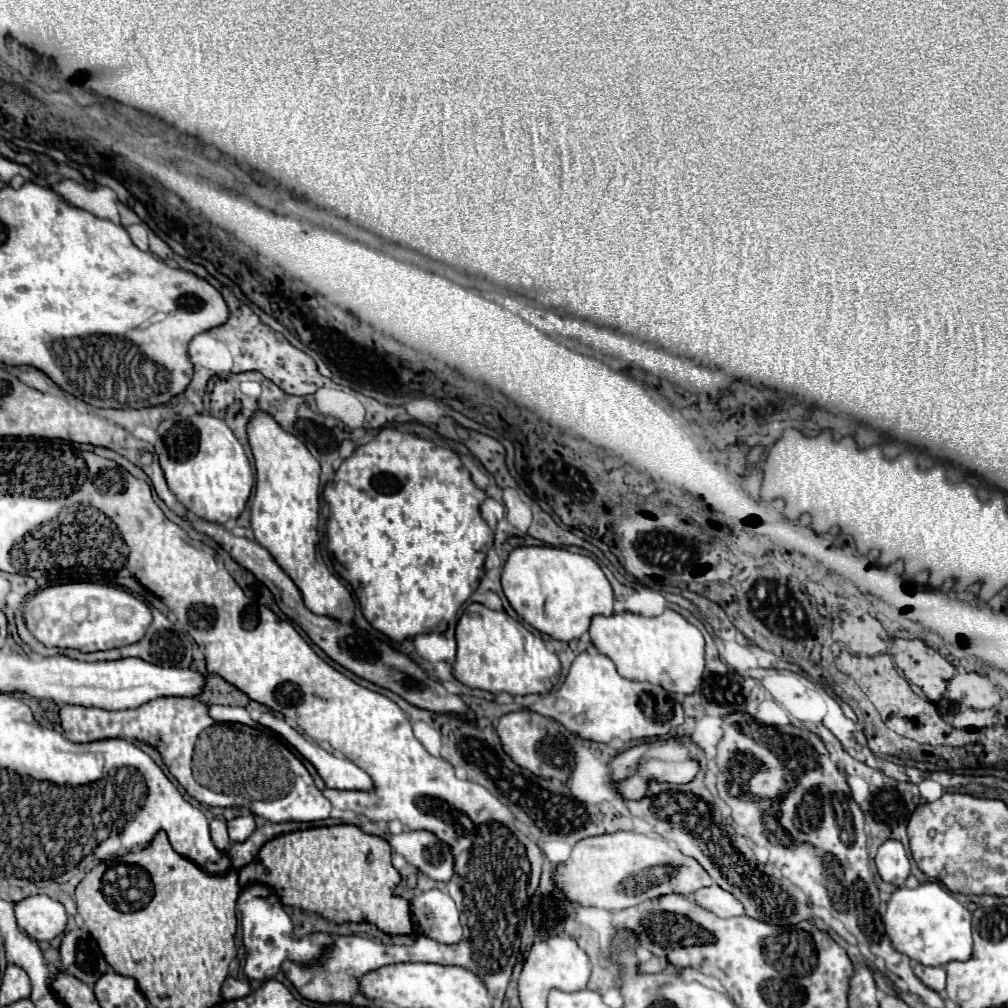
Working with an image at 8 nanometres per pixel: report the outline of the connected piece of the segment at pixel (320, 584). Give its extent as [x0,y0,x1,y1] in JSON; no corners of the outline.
[248,412,354,624]

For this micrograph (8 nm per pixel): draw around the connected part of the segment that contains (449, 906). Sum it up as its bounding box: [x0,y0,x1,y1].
[410,890,462,944]

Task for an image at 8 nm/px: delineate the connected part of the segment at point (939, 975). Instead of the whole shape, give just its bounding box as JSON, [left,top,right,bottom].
[914,964,946,992]

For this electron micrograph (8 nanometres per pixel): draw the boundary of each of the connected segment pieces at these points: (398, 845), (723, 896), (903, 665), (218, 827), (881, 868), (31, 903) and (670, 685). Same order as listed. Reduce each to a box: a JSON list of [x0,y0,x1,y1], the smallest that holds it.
[[374,824,454,882],[692,884,744,918],[888,640,954,702],[210,818,230,852],[876,840,910,886],[14,894,66,942],[590,610,704,694]]

